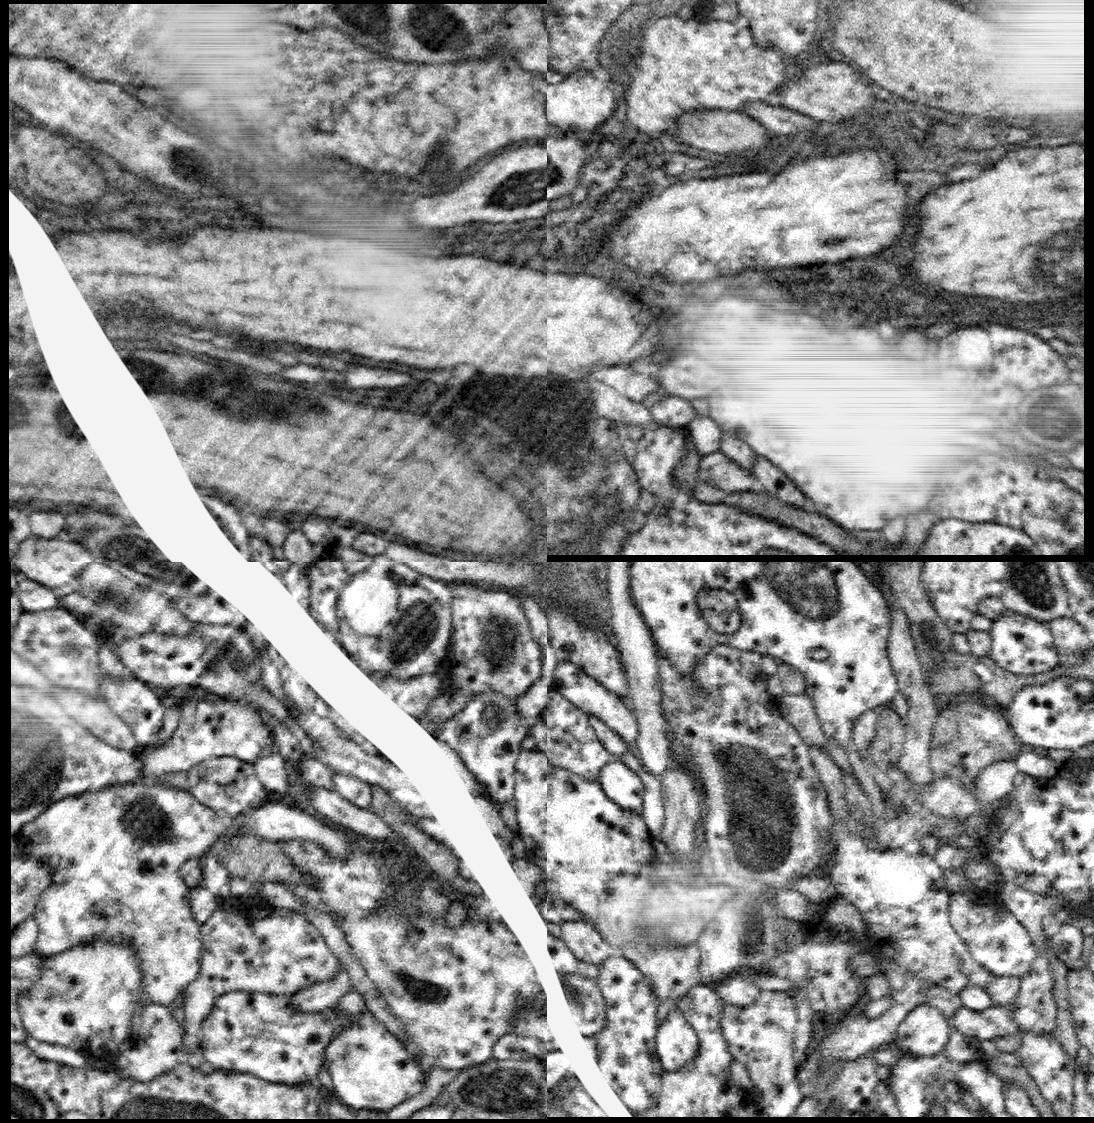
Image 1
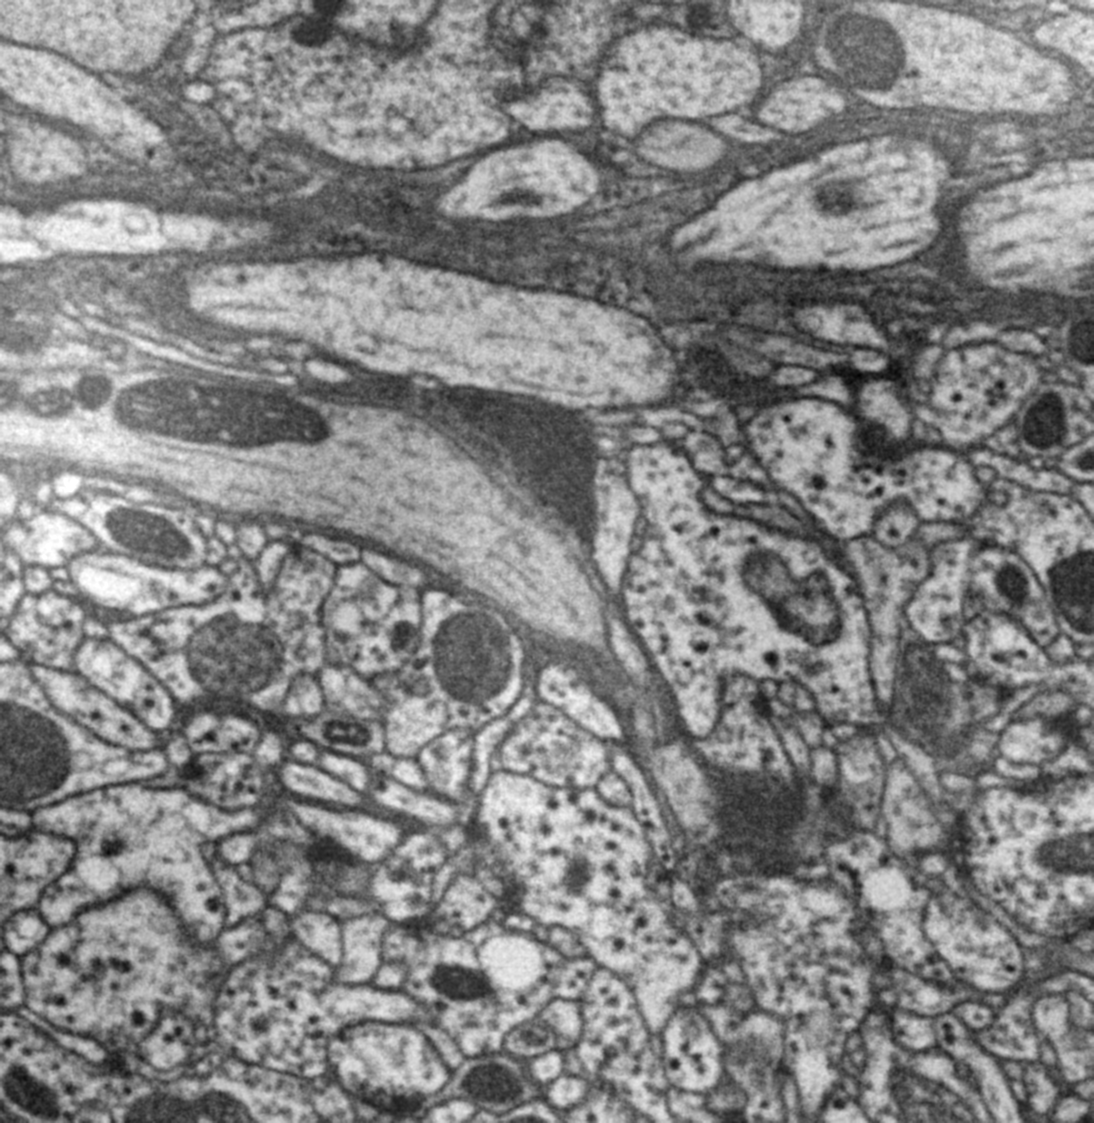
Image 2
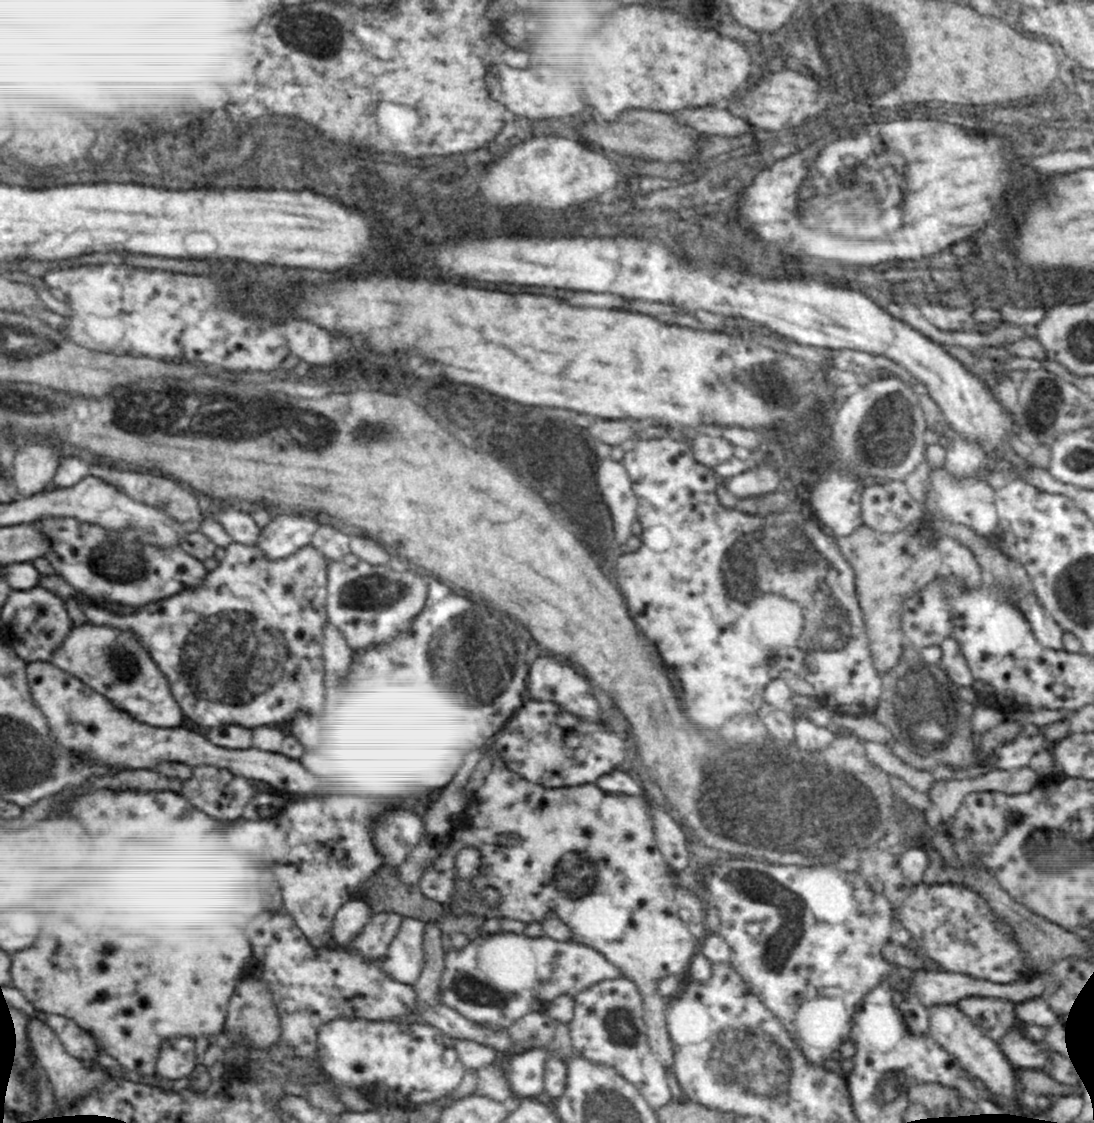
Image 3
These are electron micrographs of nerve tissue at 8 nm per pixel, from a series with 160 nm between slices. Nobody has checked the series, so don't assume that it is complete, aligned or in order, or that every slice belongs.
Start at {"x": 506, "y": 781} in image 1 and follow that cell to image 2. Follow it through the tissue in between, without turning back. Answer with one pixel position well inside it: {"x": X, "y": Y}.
{"x": 447, "y": 761}

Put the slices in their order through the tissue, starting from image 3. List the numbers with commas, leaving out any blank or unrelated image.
3, 2, 1

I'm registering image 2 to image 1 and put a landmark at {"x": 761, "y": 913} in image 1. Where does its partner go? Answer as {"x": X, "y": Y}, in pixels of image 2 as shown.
{"x": 756, "y": 923}

